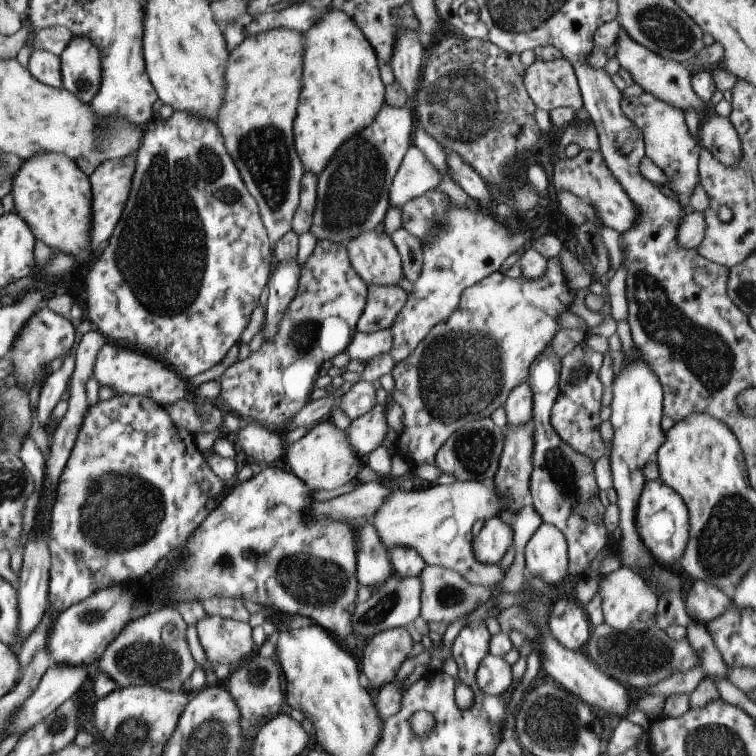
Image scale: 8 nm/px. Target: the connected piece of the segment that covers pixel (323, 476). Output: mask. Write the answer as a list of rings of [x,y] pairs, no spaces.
[[[329,418],[315,424],[298,442],[286,445],[284,461],[292,473],[300,478],[309,490],[314,491],[336,490],[345,484],[354,482],[364,465],[364,461],[358,458],[348,443],[345,432],[337,428]]]

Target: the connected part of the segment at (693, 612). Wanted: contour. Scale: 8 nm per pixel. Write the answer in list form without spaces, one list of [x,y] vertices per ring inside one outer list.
[[[696,580],[683,594],[687,616],[702,624],[722,616],[733,606],[726,593],[702,580]]]

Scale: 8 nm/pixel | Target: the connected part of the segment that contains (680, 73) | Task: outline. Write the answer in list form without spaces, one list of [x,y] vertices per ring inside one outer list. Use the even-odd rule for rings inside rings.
[[[622,30],[617,39],[617,60],[620,66],[626,68],[632,75],[634,83],[640,85],[645,93],[651,93],[656,98],[672,106],[686,111],[690,106],[703,117],[706,112],[713,111],[710,103],[704,103],[694,92],[691,86],[692,74],[687,68],[677,61],[667,60],[658,54],[651,52],[648,48],[633,42]]]

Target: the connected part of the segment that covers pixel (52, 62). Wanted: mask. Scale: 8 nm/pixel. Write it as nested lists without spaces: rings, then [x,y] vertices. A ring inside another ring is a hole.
[[[32,48],[28,62],[29,74],[51,88],[61,88],[61,59],[49,51]]]

